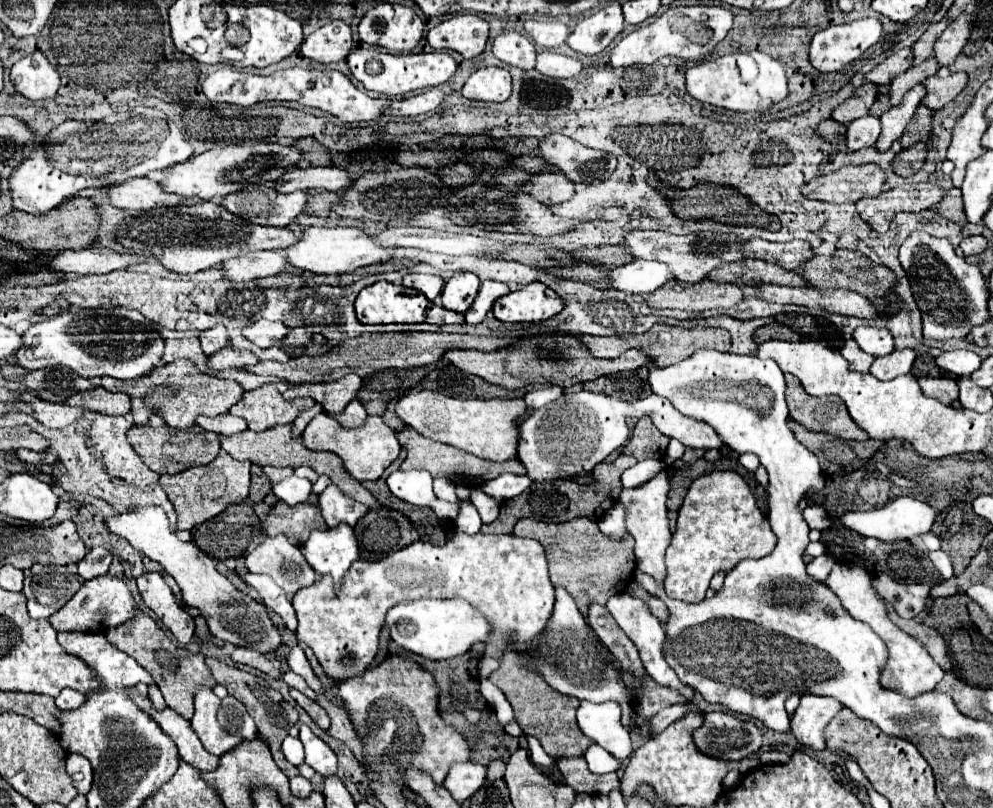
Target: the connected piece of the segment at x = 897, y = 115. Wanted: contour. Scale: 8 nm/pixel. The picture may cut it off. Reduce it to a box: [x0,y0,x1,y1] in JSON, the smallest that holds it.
[876,83,926,151]

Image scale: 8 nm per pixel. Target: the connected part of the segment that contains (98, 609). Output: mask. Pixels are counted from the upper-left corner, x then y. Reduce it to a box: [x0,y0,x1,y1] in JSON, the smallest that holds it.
[48,575,140,633]

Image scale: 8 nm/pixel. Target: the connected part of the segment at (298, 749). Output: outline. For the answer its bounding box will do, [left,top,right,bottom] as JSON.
[282,735,304,765]

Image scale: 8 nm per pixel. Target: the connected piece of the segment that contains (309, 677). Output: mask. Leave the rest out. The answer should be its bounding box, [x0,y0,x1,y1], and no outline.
[286,645,322,693]

